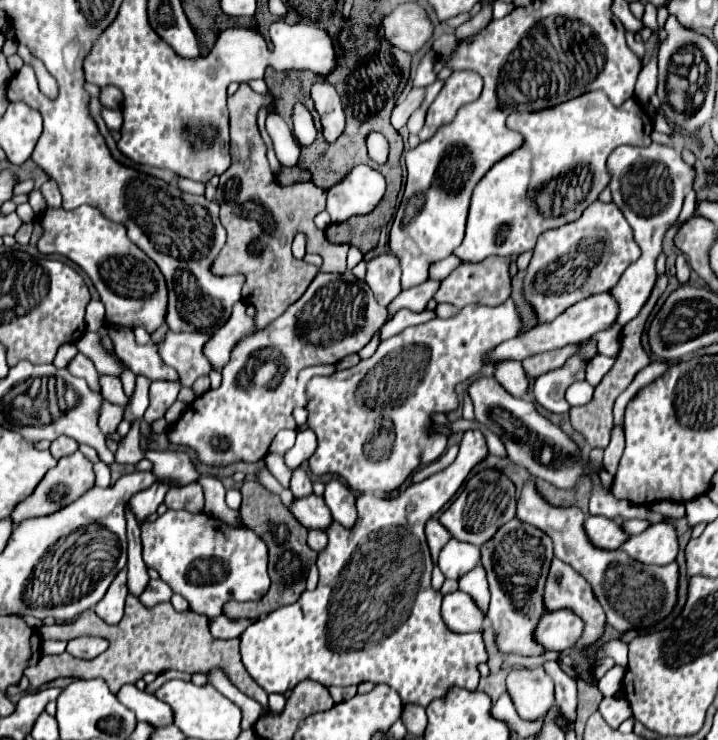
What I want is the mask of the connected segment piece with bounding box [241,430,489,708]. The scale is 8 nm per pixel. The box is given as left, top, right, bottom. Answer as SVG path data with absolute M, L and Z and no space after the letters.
M469 430L465 432L463 440L461 440L461 448L459 448L459 454L455 458L453 464L449 464L445 470L429 476L427 480L419 482L419 484L409 484L405 490L401 490L397 496L389 496L389 498L377 498L377 496L371 496L371 494L359 494L355 498L355 508L357 508L357 522L355 526L351 528L345 528L341 526L339 522L331 522L327 526L327 546L319 552L319 558L317 558L317 568L319 568L319 584L313 592L303 592L299 596L299 600L295 604L289 604L289 606L283 606L283 608L277 608L275 612L271 612L267 618L261 618L261 622L255 622L251 624L243 634L241 634L241 658L243 658L243 666L247 668L247 672L251 674L251 678L265 690L265 692L279 692L283 694L285 690L291 690L297 682L301 682L303 678L311 678L323 686L351 686L351 684L359 684L359 682L373 682L373 684L389 684L393 686L401 700L403 702L411 702L411 704L421 704L423 708L435 700L435 698L445 698L447 692L457 686L457 688L465 688L465 690L475 690L477 684L479 684L479 670L477 666L481 662L487 662L487 652L485 652L485 646L483 646L483 638L481 634L455 634L451 632L443 618L441 618L441 612L439 612L439 606L441 606L441 598L443 594L439 590L435 590L431 586L431 572L435 568L433 560L431 560L431 554L429 554L429 548L427 548L427 542L425 542L425 522L435 516L451 498L453 494L457 494L457 490L461 488L461 484L467 480L469 476L469 470L481 462L485 456L487 456L487 444L485 444L485 438L481 432L477 430Z

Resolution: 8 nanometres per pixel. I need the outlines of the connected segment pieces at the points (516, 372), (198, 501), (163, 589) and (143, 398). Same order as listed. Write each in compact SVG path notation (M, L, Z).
M501 360L493 364L493 376L495 380L513 396L527 396L529 380L525 380L525 372L521 368L521 362L517 360Z
M191 482L183 488L171 488L165 496L165 506L169 510L187 510L193 514L203 512L203 488L199 482Z
M149 580L145 592L139 598L145 606L153 606L157 602L169 602L171 596L173 596L173 592L163 580Z
M138 375L135 382L137 382L137 386L135 386L132 400L125 406L125 420L127 422L131 422L133 418L143 418L143 414L149 405L149 384L151 384L151 380Z

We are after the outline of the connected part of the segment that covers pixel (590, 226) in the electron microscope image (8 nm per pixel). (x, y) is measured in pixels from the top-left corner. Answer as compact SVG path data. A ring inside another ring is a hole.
M593 202L581 214L579 220L541 234L541 240L537 240L537 246L533 250L533 258L531 258L527 274L523 278L523 296L531 304L535 316L537 316L537 324L551 322L563 310L573 306L575 302L589 298L593 294L611 290L619 282L625 268L629 264L633 264L639 256L641 256L641 250L639 250L637 242L633 240L633 230L629 228L625 216L621 216L621 210L613 202L611 204Z

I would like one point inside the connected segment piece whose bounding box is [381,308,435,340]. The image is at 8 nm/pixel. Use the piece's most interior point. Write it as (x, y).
(403, 318)

